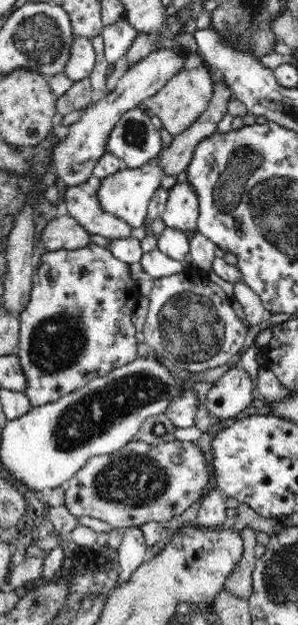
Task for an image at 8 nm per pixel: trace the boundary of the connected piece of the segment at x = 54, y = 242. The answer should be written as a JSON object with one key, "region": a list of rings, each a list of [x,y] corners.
{"region":[[[62,214],[48,222],[40,242],[46,246],[46,252],[78,250],[78,248],[88,248],[92,244],[92,236],[82,226],[78,226],[74,218]]]}

